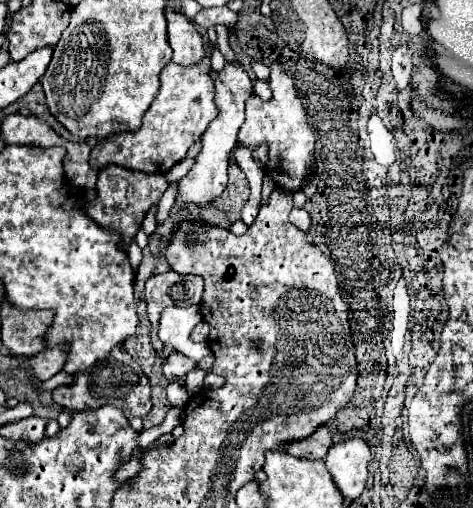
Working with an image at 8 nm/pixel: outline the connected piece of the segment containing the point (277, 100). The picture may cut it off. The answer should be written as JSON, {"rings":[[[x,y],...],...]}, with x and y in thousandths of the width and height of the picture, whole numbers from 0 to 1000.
{"rings":[[[592,122],[571,130],[571,177],[575,197],[567,201],[550,197],[541,185],[533,185],[524,197],[520,236],[503,260],[503,276],[524,291],[541,291],[550,280],[562,280],[571,287],[571,319],[562,327],[567,346],[588,362],[588,370],[609,378],[638,374],[638,362],[651,350],[651,335],[664,327],[664,260],[651,248],[634,189],[626,189],[617,157],[600,150]]]}

